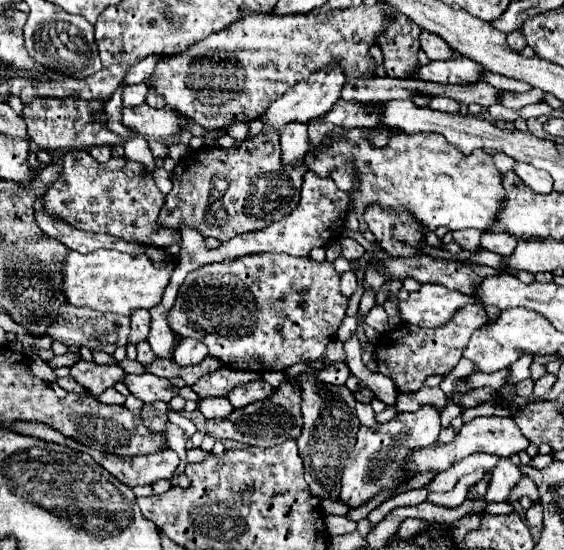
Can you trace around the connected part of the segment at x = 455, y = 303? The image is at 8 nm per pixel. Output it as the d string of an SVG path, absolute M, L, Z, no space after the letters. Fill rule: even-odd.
M422 284L418 292L412 292L398 304L402 322L416 324L420 328L438 328L446 324L460 308L474 304L470 296L456 290L448 290L440 284Z

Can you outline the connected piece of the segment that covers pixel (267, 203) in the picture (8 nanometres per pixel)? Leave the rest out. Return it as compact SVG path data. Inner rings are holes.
M264 126L262 134L242 142L238 148L214 148L214 146L202 146L200 150L190 150L174 168L170 174L170 180L174 188L166 196L166 202L160 210L158 222L168 228L180 228L190 226L198 230L202 236L212 236L220 242L226 242L238 234L260 230L272 222L282 220L286 214L294 210L300 198L302 178L306 174L308 166L302 162L298 166L282 164L282 152L280 152L280 138L276 128Z

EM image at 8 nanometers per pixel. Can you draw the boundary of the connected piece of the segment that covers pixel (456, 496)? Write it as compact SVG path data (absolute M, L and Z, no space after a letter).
M477 469L475 472L466 474L459 479L454 489L448 492L431 492L427 501L434 504L454 508L463 503L472 485L485 478L486 470Z

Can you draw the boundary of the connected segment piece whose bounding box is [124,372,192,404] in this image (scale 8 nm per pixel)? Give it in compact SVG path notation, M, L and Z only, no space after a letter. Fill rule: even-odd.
M126 374L124 378L124 384L128 386L128 390L140 398L142 402L150 404L154 400L162 400L162 402L170 402L174 396L184 396L184 398L190 398L186 396L186 392L192 392L190 388L178 388L178 386L172 386L170 380L166 378L158 378L154 374L140 374L140 376L134 376L134 374Z

